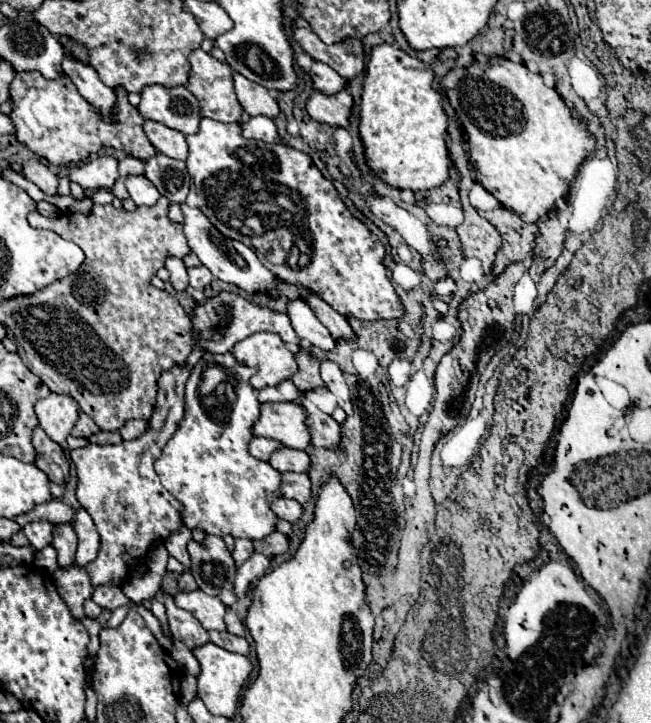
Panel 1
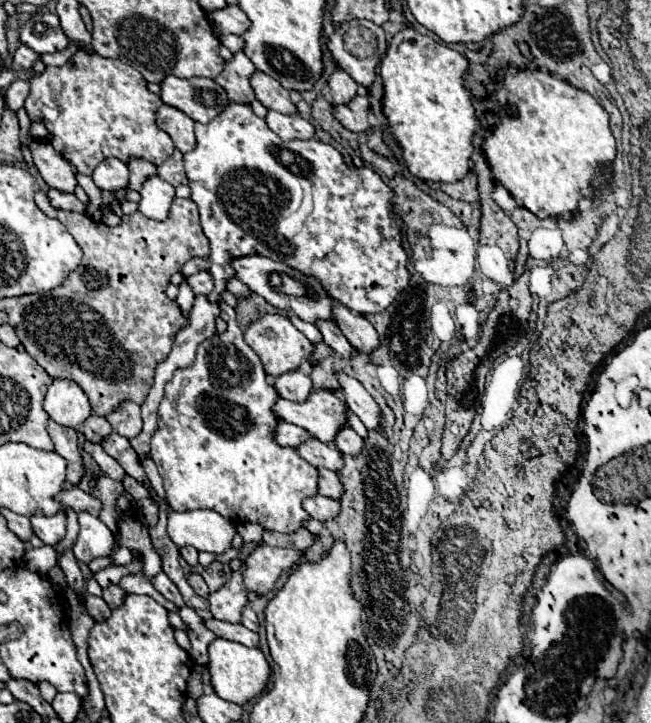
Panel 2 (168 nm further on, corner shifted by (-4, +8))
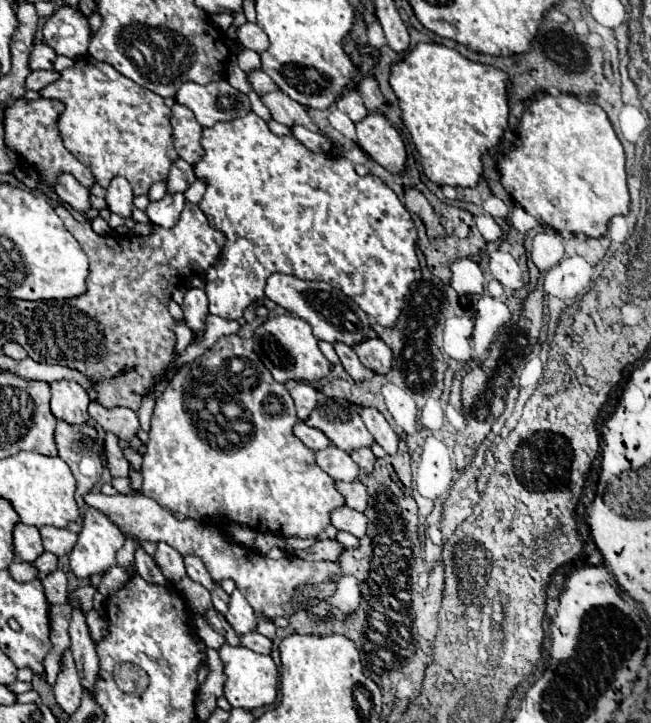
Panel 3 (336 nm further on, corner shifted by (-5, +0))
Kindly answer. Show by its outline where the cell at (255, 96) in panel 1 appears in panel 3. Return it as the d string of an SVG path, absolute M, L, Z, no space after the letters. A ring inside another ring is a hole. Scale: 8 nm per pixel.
M275 90L275 92L263 94L263 96L261 96L261 100L263 100L263 104L269 108L271 118L273 118L273 120L277 120L279 124L285 124L285 126L301 124L301 126L311 128L311 130L315 130L315 132L317 132L317 126L309 120L307 110L305 110L299 102L291 100L285 92Z

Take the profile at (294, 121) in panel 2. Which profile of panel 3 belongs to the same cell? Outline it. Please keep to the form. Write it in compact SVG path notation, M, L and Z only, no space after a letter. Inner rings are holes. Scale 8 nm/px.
M291 126L291 136L301 142L305 148L309 148L311 152L319 152L319 154L325 154L331 150L331 142L319 134L319 132L311 132L303 126Z

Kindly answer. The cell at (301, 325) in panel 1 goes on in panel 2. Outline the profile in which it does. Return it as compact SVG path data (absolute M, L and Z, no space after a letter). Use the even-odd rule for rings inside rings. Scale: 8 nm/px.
M328 320L316 322L316 328L322 332L324 342L326 342L336 354L340 354L342 358L350 358L350 356L352 356L354 348L352 348L350 342L344 338L344 334L342 334L340 328L336 326L336 322L328 322Z

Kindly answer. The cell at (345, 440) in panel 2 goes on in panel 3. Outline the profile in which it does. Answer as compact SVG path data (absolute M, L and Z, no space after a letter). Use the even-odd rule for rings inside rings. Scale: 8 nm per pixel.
M361 448L361 450L353 450L349 452L349 456L353 458L353 462L361 468L363 474L369 474L373 470L373 464L375 464L375 456L369 448Z

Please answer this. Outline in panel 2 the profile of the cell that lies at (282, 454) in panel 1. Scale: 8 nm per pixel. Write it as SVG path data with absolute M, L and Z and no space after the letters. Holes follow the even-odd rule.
M308 438L308 442L298 446L298 450L300 450L300 456L306 462L310 462L310 464L314 464L318 468L324 466L328 470L336 470L338 472L344 466L342 454L334 446L328 446L324 442L320 442L318 438Z

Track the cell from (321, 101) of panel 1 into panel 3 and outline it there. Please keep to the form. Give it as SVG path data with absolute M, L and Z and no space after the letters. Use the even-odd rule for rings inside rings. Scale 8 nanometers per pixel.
M369 112L357 128L357 144L385 170L399 174L403 172L407 152L397 130L387 122L381 112Z

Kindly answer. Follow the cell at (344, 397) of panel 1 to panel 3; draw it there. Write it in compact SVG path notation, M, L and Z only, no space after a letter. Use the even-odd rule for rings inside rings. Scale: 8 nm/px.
M363 408L361 418L367 426L367 430L373 434L375 442L387 452L387 454L395 454L397 452L397 442L399 436L393 432L393 428L387 424L387 420L383 418L383 414L377 408Z

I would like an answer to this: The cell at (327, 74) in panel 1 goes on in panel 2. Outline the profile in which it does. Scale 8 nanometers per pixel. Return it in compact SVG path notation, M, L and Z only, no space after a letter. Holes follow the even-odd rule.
M336 70L330 76L328 86L334 104L348 104L356 96L356 88L358 88L358 84L344 70Z

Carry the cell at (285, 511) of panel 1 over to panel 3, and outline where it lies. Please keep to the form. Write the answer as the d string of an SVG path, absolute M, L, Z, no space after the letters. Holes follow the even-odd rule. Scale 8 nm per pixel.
M341 506L337 510L331 512L331 524L337 530L345 530L357 538L361 538L365 534L365 526L367 526L367 518L365 514L349 508L349 506Z

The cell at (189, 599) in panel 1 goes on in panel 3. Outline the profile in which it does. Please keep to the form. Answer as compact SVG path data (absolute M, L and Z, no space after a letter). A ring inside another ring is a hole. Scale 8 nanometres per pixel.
M235 590L229 596L229 610L225 614L225 620L233 626L233 630L237 634L249 634L255 630L257 626L257 618L253 608L247 604L247 600L243 598L243 594L239 590Z

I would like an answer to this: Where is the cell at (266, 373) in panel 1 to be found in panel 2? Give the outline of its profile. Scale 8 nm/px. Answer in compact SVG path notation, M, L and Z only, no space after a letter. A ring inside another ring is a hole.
M266 314L266 316L258 318L256 322L252 322L248 326L248 330L244 332L244 338L246 338L248 346L252 346L252 350L256 350L256 354L264 362L264 370L270 376L280 376L284 372L298 370L302 360L314 352L314 344L304 334L300 334L300 330L294 328L294 324L290 322L288 316L282 316L282 314Z

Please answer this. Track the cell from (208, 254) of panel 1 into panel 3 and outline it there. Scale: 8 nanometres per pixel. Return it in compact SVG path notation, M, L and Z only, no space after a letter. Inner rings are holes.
M271 274L265 284L265 296L275 304L279 304L281 308L285 308L287 312L303 318L311 326L313 336L317 336L319 340L327 340L331 344L343 342L353 346L363 342L365 338L377 336L371 328L369 316L351 298L347 298L341 290L329 286L327 282L319 282L319 280L311 282L285 274Z

